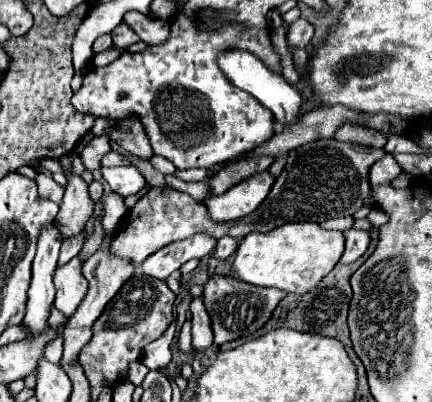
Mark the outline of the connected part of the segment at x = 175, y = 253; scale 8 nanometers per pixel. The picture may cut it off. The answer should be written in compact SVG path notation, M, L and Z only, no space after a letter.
M195 234L191 238L171 242L157 250L153 256L149 256L143 262L141 272L159 280L167 280L167 276L175 272L183 262L193 258L205 258L215 248L215 244L217 240L207 234Z

